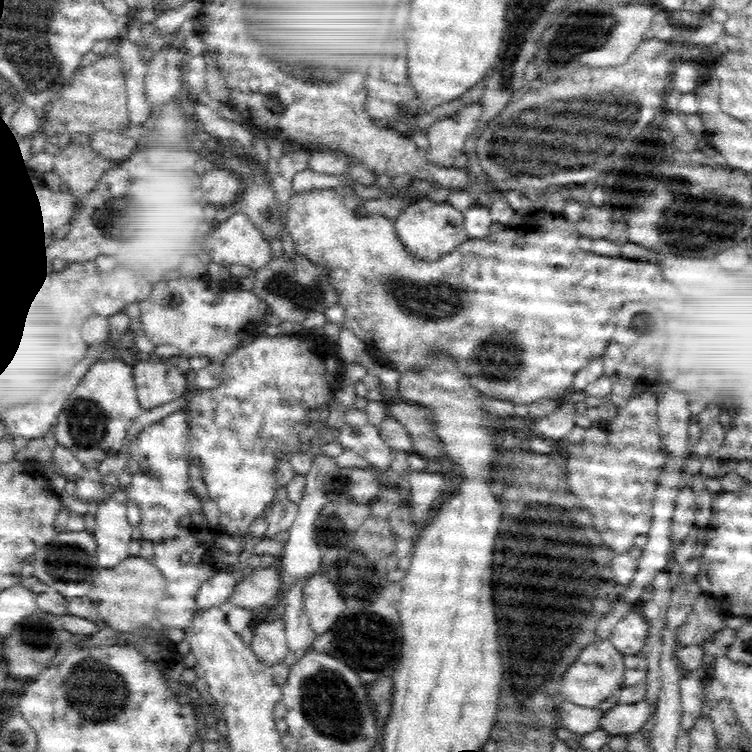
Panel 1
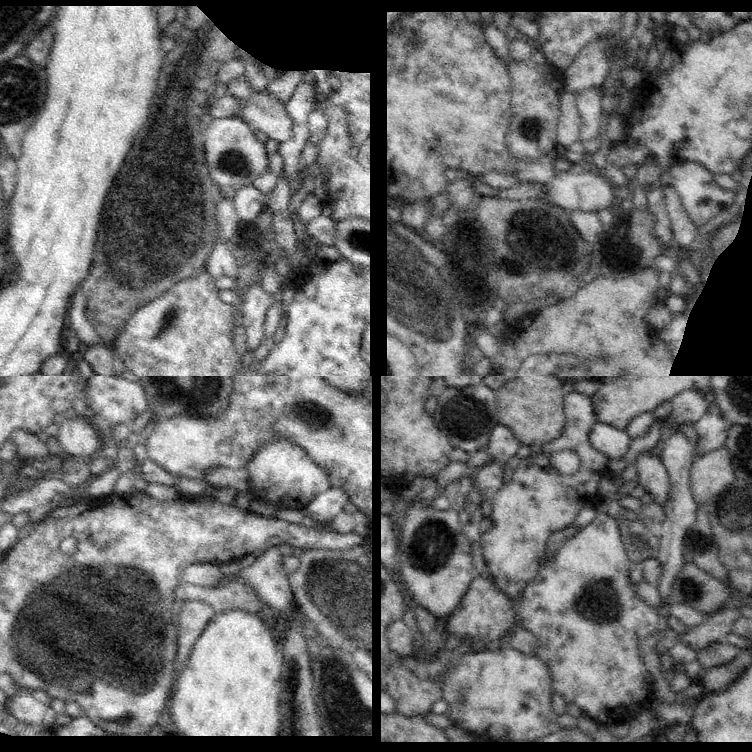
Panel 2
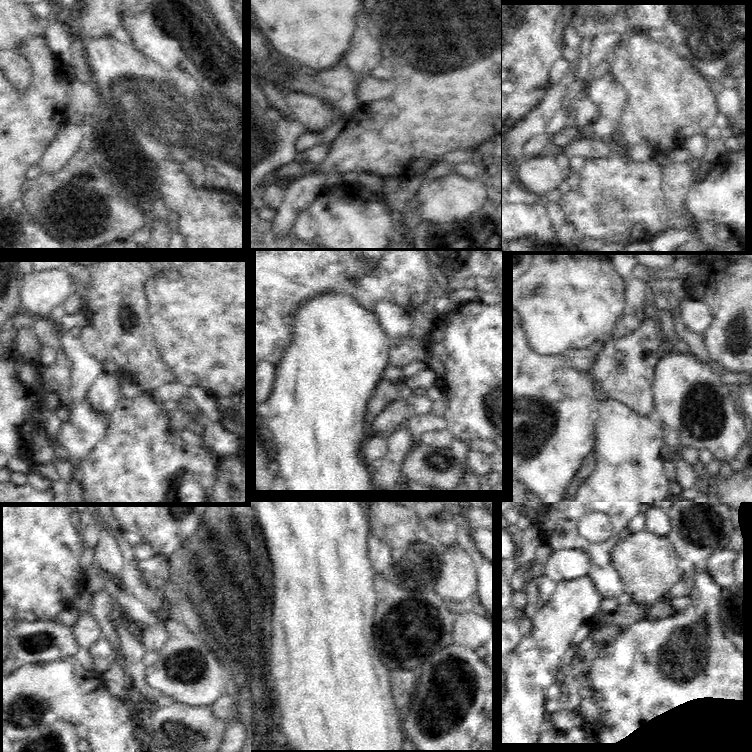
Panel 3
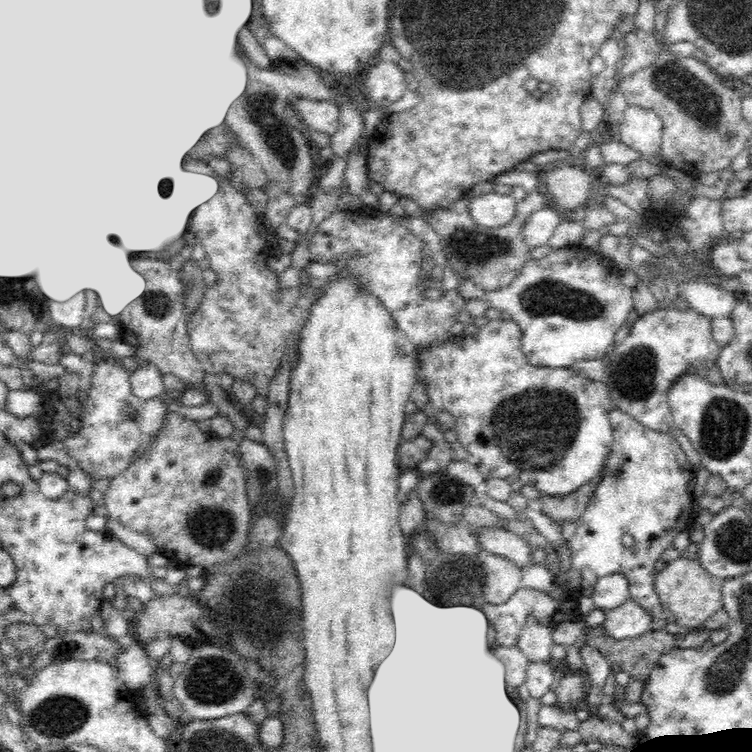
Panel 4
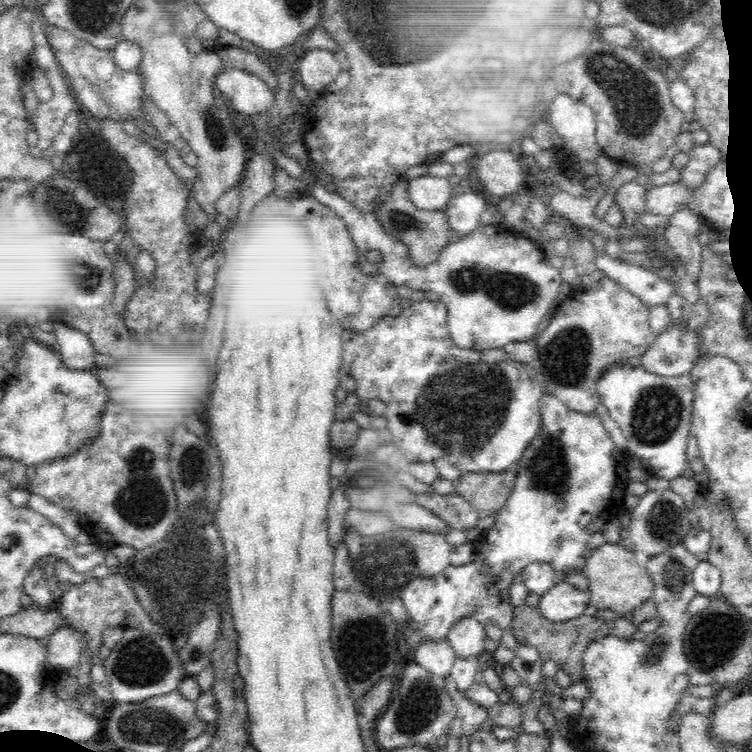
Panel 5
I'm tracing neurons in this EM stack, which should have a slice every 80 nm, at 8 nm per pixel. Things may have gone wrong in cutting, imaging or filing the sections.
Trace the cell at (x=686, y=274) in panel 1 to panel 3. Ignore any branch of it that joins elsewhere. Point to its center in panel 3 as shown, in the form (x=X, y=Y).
(x=40, y=293)

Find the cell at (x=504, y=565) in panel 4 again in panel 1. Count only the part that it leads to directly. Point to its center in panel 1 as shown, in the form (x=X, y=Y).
(x=322, y=604)

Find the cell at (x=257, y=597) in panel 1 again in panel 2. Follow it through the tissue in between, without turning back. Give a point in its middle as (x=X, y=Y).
(x=654, y=480)

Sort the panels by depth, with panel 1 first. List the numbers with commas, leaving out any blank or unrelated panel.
1, 2, 3, 4, 5

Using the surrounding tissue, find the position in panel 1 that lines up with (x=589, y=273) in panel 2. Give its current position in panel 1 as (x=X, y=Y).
(x=749, y=209)

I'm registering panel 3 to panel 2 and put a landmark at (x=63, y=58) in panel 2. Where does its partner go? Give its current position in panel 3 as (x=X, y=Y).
(x=372, y=682)

